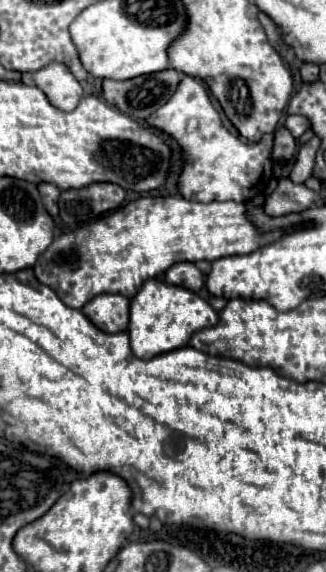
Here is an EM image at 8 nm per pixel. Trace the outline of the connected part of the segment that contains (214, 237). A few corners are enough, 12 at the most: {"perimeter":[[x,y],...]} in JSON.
{"perimeter":[[141,197],[57,237],[37,281],[67,307],[131,299],[177,261],[251,253],[243,203]]}

